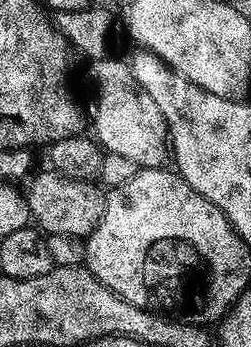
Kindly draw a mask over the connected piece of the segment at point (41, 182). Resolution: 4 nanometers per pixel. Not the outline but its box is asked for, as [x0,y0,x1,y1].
[26,169,105,239]

